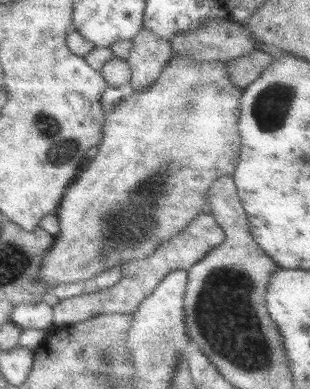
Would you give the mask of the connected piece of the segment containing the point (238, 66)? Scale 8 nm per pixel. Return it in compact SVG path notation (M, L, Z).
M252 50L247 55L225 61L228 65L229 81L243 90L247 85L253 84L253 81L272 65L273 60L274 56L267 52Z

